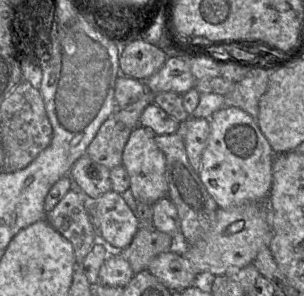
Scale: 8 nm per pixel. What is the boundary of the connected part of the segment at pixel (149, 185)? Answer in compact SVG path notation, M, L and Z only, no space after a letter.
M138 125L132 130L122 154L122 165L128 172L134 198L151 206L168 193L165 155L154 138L150 128Z

